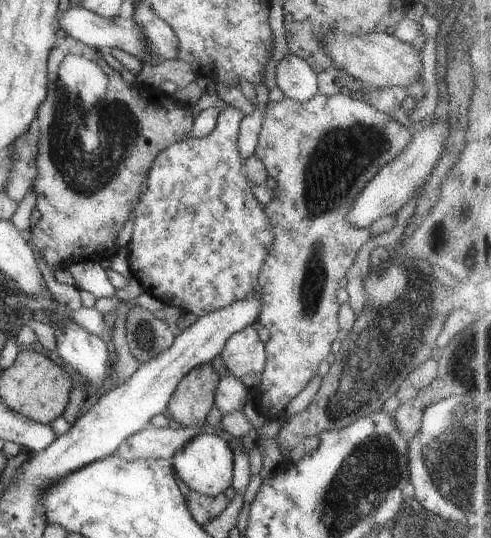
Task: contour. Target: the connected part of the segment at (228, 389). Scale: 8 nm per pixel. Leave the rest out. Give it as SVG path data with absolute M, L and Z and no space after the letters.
M227 371L218 380L214 393L213 405L221 416L227 412L242 412L249 390Z

